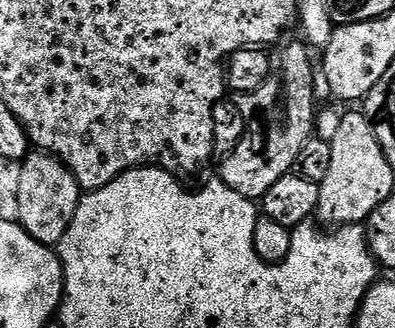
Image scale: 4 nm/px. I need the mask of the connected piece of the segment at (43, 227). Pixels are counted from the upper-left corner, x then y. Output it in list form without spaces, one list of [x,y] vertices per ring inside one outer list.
[[[30,154],[20,161],[19,168],[21,173],[17,176],[16,219],[27,230],[27,234],[31,234],[31,238],[35,238],[40,244],[60,245],[65,231],[71,226],[71,218],[75,218],[75,210],[81,201],[83,189],[55,156]]]

